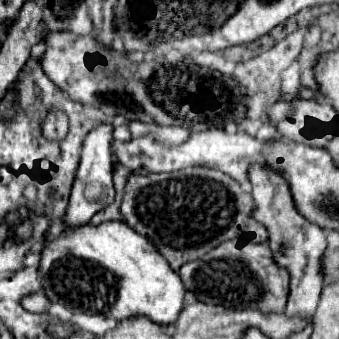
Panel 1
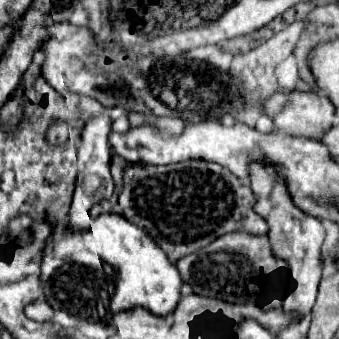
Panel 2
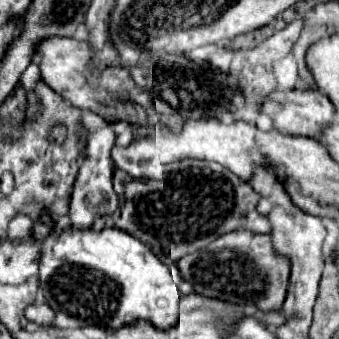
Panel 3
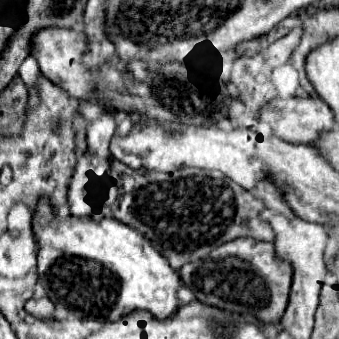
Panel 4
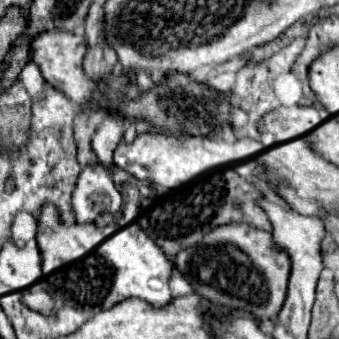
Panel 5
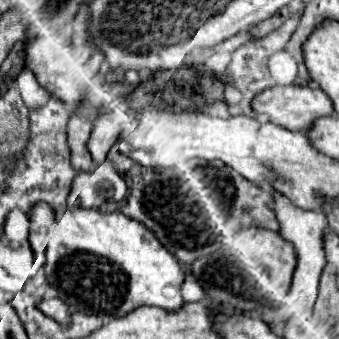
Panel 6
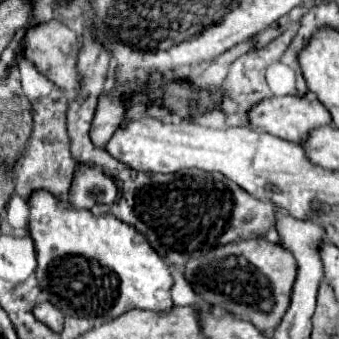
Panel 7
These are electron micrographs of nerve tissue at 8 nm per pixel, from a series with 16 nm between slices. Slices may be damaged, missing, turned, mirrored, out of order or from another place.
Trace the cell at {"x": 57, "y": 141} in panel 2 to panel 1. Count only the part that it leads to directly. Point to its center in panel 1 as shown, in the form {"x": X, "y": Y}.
{"x": 55, "y": 125}

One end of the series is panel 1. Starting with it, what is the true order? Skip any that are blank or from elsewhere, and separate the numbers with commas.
1, 2, 3, 4, 5, 6, 7

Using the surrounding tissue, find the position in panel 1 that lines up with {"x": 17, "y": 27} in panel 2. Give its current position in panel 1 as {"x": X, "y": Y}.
{"x": 15, "y": 20}

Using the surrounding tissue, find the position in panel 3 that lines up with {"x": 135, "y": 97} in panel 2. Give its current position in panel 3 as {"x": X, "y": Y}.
{"x": 138, "y": 112}

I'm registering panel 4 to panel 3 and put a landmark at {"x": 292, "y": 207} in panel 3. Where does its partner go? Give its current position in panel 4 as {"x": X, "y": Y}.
{"x": 293, "y": 215}

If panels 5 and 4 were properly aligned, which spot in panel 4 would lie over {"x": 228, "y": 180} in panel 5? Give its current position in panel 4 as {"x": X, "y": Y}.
{"x": 236, "y": 197}

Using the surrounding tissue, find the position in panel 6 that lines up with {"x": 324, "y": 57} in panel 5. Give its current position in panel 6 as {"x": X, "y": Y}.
{"x": 320, "y": 36}

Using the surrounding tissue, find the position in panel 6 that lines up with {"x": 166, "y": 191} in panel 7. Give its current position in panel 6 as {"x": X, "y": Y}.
{"x": 176, "y": 187}

